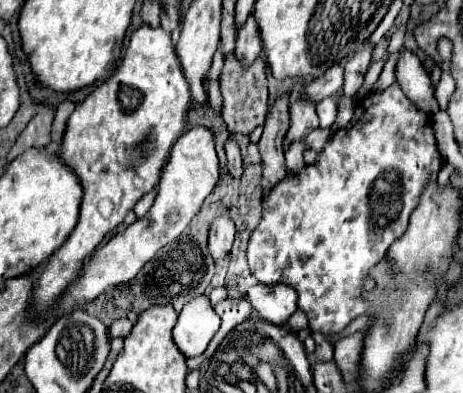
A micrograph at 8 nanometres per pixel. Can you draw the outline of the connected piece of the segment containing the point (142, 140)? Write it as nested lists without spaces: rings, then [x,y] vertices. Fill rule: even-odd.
[[[141,25],[133,31],[125,55],[115,69],[115,73],[99,83],[95,91],[91,91],[85,101],[81,101],[67,121],[67,131],[63,139],[63,147],[59,151],[61,159],[71,165],[75,175],[83,185],[83,203],[79,223],[69,235],[69,239],[61,245],[61,249],[47,261],[39,279],[35,279],[35,307],[39,313],[51,309],[65,287],[79,275],[83,261],[95,251],[95,247],[103,241],[103,237],[123,223],[127,211],[135,207],[135,203],[149,193],[161,177],[161,169],[167,161],[167,155],[175,141],[187,131],[187,109],[191,105],[191,93],[187,79],[183,77],[183,69],[179,65],[179,57],[175,53],[175,43],[171,41],[171,33],[161,27]]]

